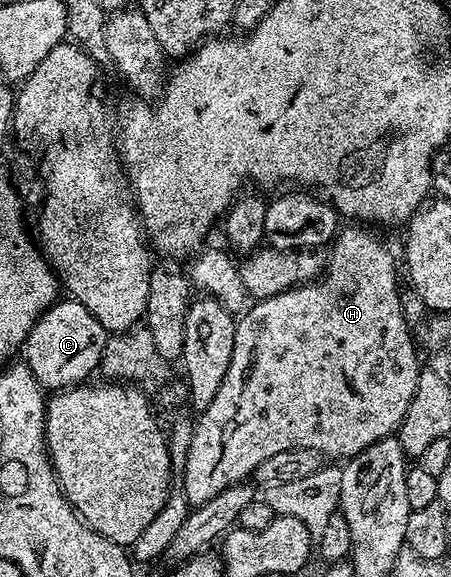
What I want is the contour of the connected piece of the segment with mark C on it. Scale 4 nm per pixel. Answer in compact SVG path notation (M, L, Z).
M57 300L48 310L43 310L30 332L26 336L22 347L22 361L28 365L30 372L34 372L34 380L38 380L41 390L45 392L59 392L73 386L87 383L93 373L99 371L102 352L106 348L110 335L93 314L81 304L71 300Z

